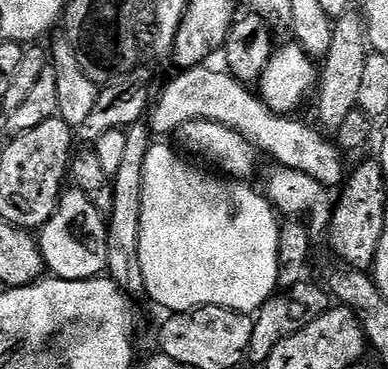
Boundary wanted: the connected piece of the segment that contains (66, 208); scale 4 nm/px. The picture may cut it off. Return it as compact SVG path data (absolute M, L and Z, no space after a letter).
M78 189L64 190L53 217L41 229L45 267L60 279L94 279L104 274L107 265L107 220L92 196Z

